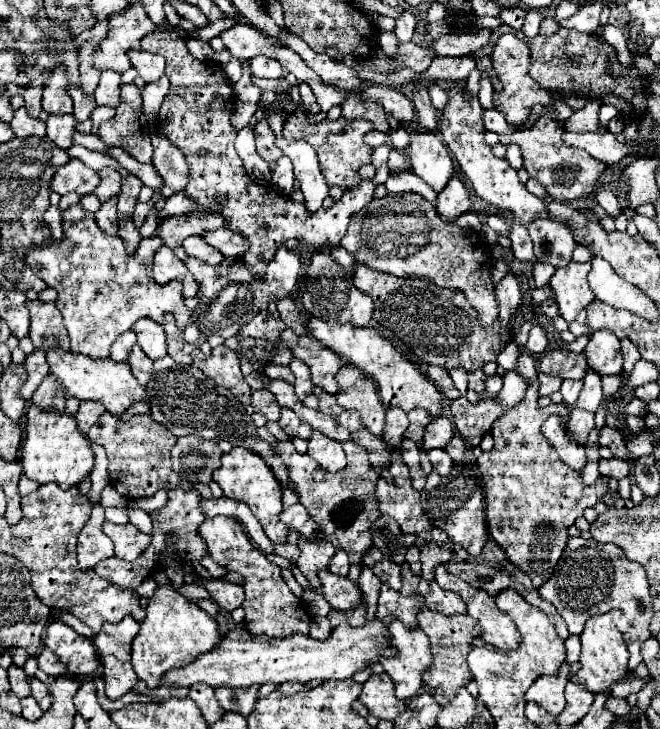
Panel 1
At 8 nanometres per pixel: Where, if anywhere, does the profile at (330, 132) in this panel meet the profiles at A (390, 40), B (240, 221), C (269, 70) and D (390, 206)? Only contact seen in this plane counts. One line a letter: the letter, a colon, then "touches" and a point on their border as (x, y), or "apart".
A: apart
B: touches (354, 187)
C: apart
D: apart

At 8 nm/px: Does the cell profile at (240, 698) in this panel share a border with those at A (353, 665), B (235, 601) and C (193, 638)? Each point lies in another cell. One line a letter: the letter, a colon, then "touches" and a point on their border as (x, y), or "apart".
A: touches (236, 687)
B: apart
C: apart

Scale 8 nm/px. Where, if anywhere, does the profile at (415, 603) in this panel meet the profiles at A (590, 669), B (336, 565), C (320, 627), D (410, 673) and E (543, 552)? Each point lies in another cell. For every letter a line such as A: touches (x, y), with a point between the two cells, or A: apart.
A: apart
B: apart
C: apart
D: touches (401, 620)
E: apart

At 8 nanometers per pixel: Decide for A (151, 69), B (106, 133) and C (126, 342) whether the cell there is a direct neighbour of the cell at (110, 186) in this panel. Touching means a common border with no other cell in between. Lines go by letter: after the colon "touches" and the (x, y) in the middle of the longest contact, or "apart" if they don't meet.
A: apart
B: apart
C: apart

